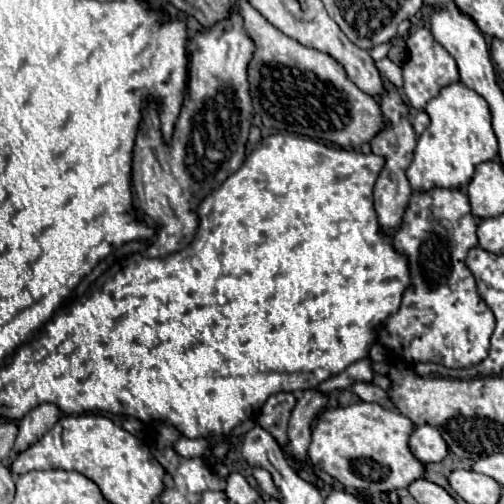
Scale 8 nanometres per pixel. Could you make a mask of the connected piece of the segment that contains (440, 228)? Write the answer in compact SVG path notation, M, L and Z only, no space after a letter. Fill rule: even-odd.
M464 190L412 192L402 224L394 234L394 248L408 256L412 284L404 292L400 310L380 328L378 342L386 350L408 364L436 362L448 368L470 368L488 356L494 314L480 298L476 280L464 264L468 250L476 244L476 222Z

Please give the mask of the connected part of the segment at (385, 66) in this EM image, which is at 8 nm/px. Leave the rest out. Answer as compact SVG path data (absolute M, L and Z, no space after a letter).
M382 58L382 60L376 62L376 68L378 68L378 72L382 74L382 78L390 80L396 88L403 86L402 70L398 64L394 64L394 62L388 60L388 58Z

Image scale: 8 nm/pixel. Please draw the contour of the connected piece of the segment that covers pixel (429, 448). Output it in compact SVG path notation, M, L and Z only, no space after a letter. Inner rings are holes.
M418 426L414 428L410 436L410 452L422 462L422 464L438 464L446 458L446 442L442 440L440 432L436 428Z

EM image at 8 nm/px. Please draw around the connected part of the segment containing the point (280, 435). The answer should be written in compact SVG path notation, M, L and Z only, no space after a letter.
M280 392L270 396L260 410L258 424L266 428L278 440L278 444L286 444L286 426L288 426L288 418L294 404L296 404L294 394Z

